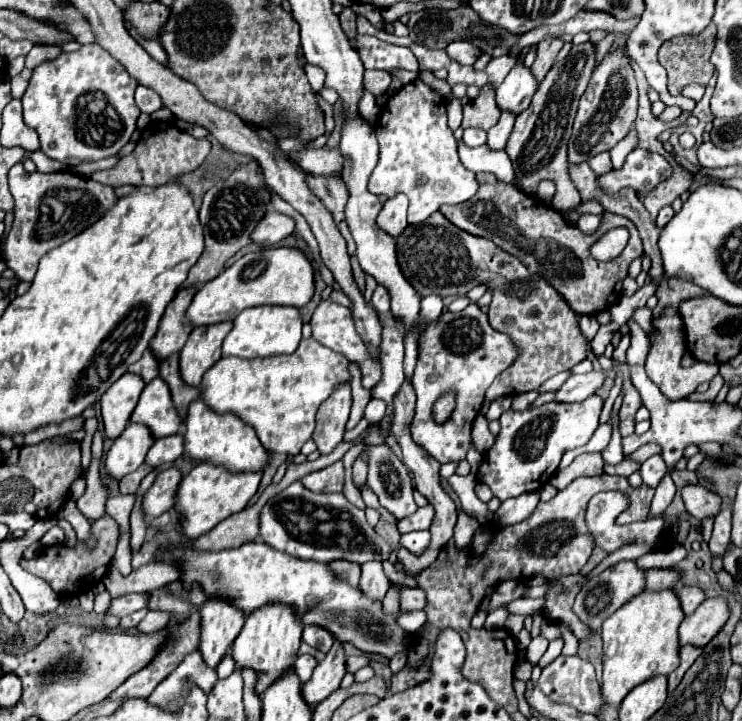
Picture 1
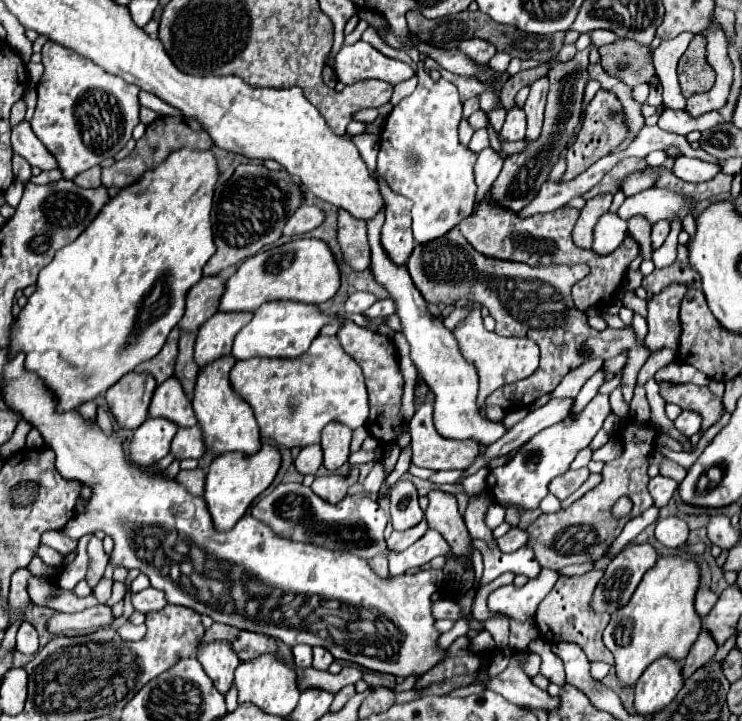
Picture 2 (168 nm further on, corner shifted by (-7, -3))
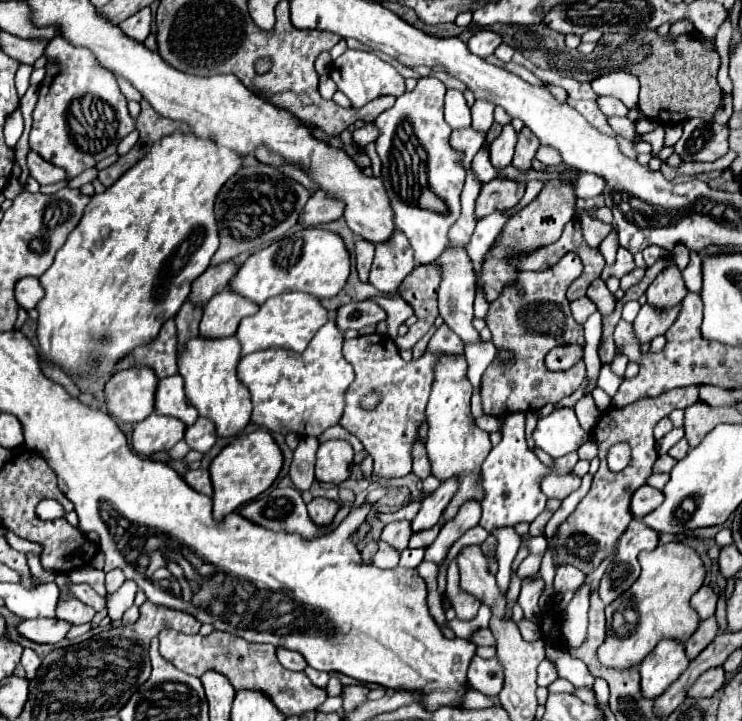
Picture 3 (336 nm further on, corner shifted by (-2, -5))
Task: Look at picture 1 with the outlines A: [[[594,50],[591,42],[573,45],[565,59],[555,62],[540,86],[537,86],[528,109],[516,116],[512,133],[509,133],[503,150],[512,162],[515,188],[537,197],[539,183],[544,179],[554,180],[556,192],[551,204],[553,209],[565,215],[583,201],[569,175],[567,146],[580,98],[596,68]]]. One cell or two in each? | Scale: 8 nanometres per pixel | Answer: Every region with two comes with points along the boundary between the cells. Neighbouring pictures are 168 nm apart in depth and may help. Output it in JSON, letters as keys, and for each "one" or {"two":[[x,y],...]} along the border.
{"A":"one"}

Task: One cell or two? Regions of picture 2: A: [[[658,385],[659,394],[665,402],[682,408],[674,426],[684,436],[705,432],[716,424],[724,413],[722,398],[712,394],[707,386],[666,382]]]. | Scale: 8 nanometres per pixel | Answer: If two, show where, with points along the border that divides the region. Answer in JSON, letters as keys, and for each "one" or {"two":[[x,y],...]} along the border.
{"A":{"two":[[682,409],[695,410],[699,414],[702,418],[699,429],[701,431]]}}

